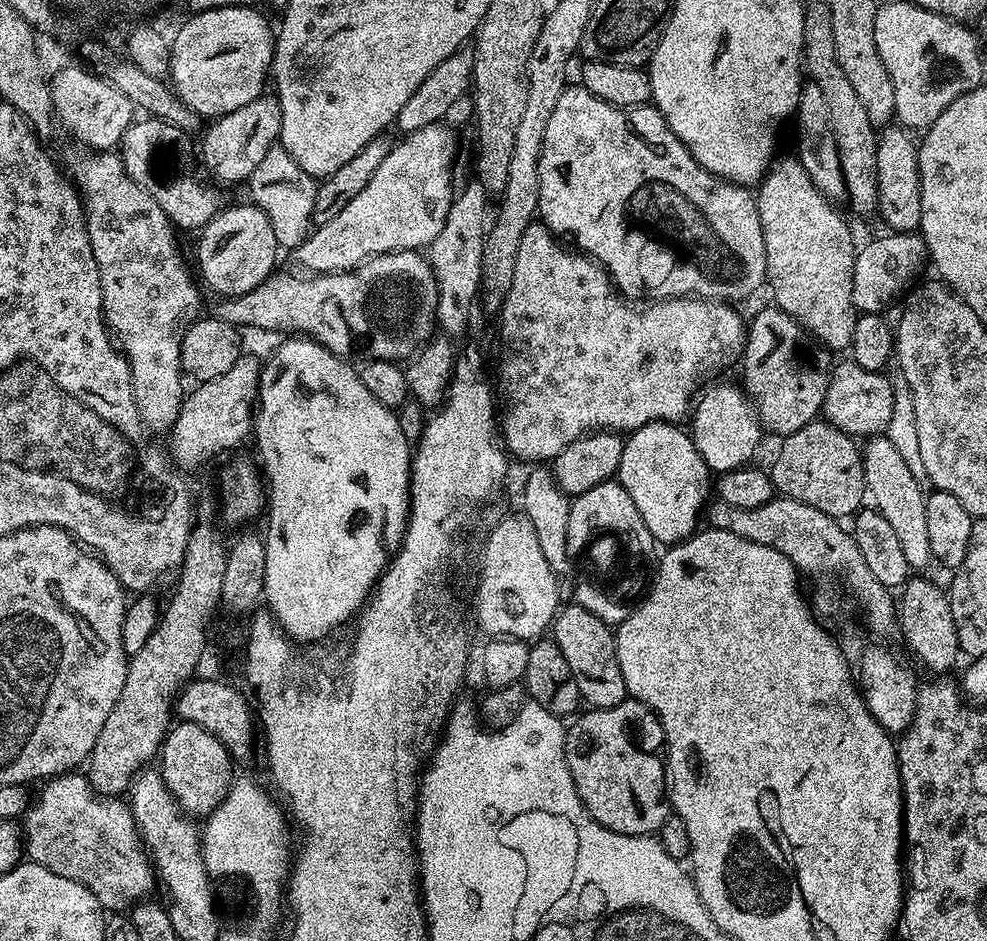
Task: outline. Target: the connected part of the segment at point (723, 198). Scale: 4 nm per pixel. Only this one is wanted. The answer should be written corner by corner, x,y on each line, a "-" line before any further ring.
579,82
573,84
562,90
542,141
541,160
538,162
537,206
539,219
544,227
557,237
569,236
579,251
585,256
591,256
612,277
616,291
632,302
655,302
677,298
737,302
736,300
744,300
747,296
754,295
760,287
763,289
768,278
766,242
762,242
762,222
758,218
755,195
747,187
732,184
721,176
705,170
692,157
690,150
686,150
686,146
676,137
674,130
670,130
670,126
664,121
664,115
655,106
619,108
595,96
583,84

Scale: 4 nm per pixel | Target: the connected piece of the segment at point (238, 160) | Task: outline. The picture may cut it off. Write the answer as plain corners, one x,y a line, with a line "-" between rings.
261,94
254,102
242,106
242,110
217,116
209,124
212,125
203,129
199,139
201,138
200,156
204,159
209,174
213,176
211,179
221,180
216,181
221,185
243,185
248,176
254,174
254,166
258,166
258,162
266,158
266,150
270,150
279,141
280,101
275,95

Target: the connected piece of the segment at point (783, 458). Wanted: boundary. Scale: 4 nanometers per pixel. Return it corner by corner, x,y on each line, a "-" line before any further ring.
817,418
802,426
802,430
783,437
779,444
770,467
772,484
779,495
806,502
806,506
814,506
814,510
822,510
827,516
855,517
865,503
866,489
861,449
853,437

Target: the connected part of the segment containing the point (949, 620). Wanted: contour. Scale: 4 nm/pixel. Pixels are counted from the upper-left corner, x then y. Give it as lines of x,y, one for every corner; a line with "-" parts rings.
913,575
898,592
898,632
908,648
928,668
952,668
962,653
958,646
958,630
954,630
954,614
950,614
948,593
943,587

